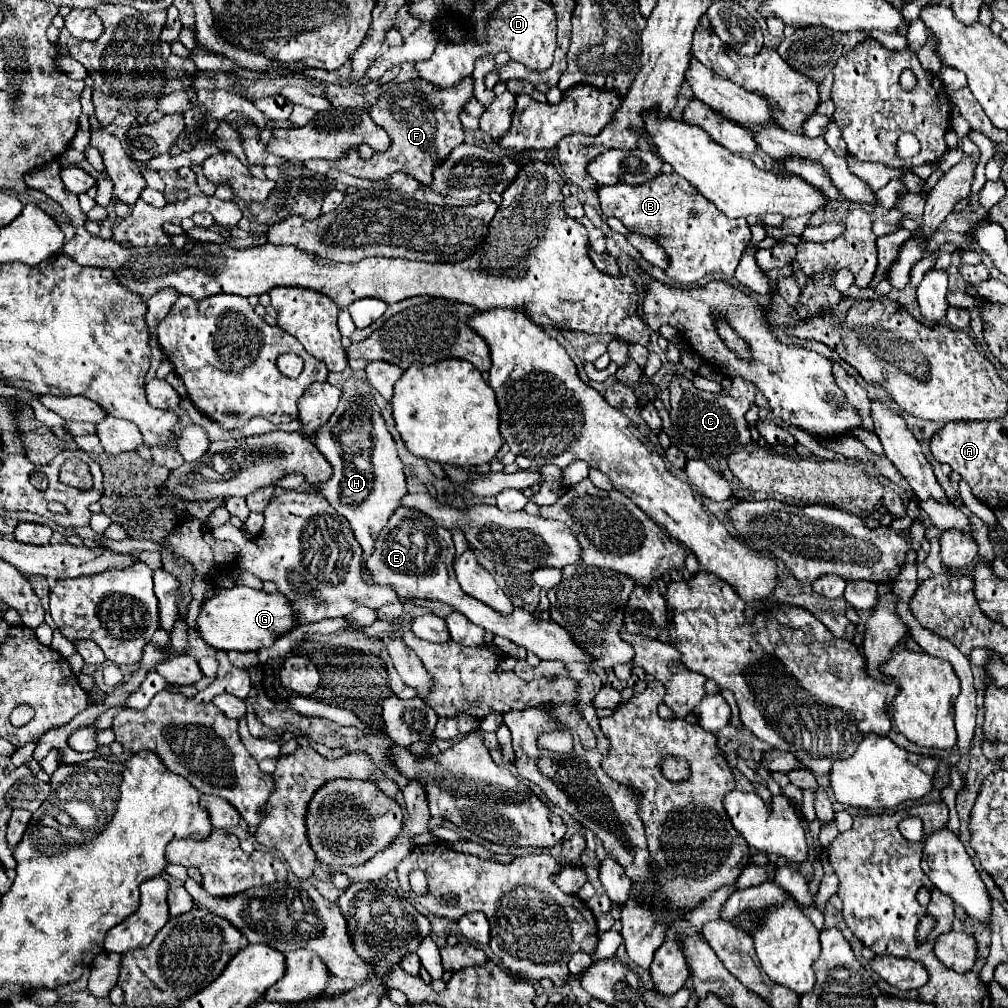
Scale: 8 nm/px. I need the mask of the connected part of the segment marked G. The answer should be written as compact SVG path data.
M251 587L219 589L201 607L197 619L197 629L205 643L225 651L257 651L271 647L279 639L279 635L291 631L293 627L293 607L289 607L289 599L285 599L285 595L265 593Z

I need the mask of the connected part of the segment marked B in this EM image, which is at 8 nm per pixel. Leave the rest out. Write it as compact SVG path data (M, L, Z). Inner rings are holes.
M659 175L657 179L639 187L619 183L599 189L601 211L607 217L617 217L635 233L655 239L669 257L665 269L667 277L679 283L695 283L709 273L723 273L731 277L739 265L745 245L751 241L751 227L745 219L727 219L705 199L697 195L679 175Z

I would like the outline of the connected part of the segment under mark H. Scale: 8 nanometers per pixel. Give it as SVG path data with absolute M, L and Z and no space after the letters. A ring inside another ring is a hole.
M349 379L343 385L343 395L337 411L315 435L317 449L333 465L333 477L317 487L305 485L305 491L321 493L349 523L363 549L363 561L373 553L373 543L393 511L401 505L407 493L403 463L397 457L395 441L385 427L385 419L373 401L373 393L365 381ZM343 419L349 419L349 427L343 429Z

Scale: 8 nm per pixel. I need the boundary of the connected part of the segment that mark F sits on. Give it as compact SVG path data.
M409 79L403 83L387 83L383 85L383 93L371 105L371 119L383 127L391 137L391 149L373 155L371 159L363 161L351 151L347 157L339 161L325 161L325 159L309 159L305 161L311 169L337 169L361 179L387 179L387 175L395 171L403 171L413 175L421 185L431 183L431 173L437 163L441 163L455 145L461 145L465 135L461 129L459 115L463 113L465 105L473 95L475 79L461 79L457 87L433 87L433 83L425 83L425 79Z

